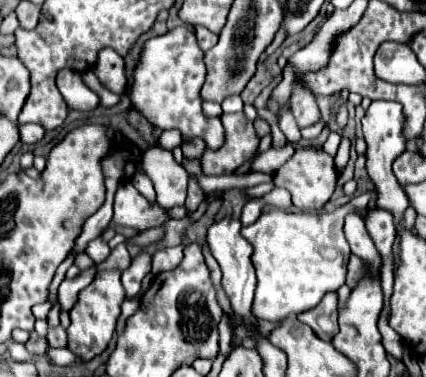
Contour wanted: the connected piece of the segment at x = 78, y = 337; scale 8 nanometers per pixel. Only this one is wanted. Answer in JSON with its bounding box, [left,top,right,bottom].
[68,269,126,361]

